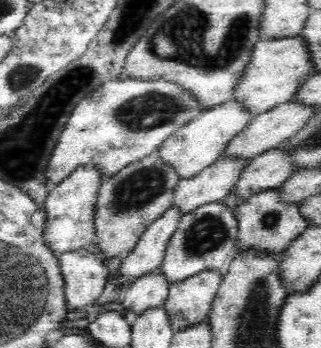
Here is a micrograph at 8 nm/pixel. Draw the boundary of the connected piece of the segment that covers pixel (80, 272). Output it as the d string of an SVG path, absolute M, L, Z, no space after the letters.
M88 248L69 251L57 257L67 310L84 311L87 305L96 301L106 286L108 269L103 264L104 259Z

